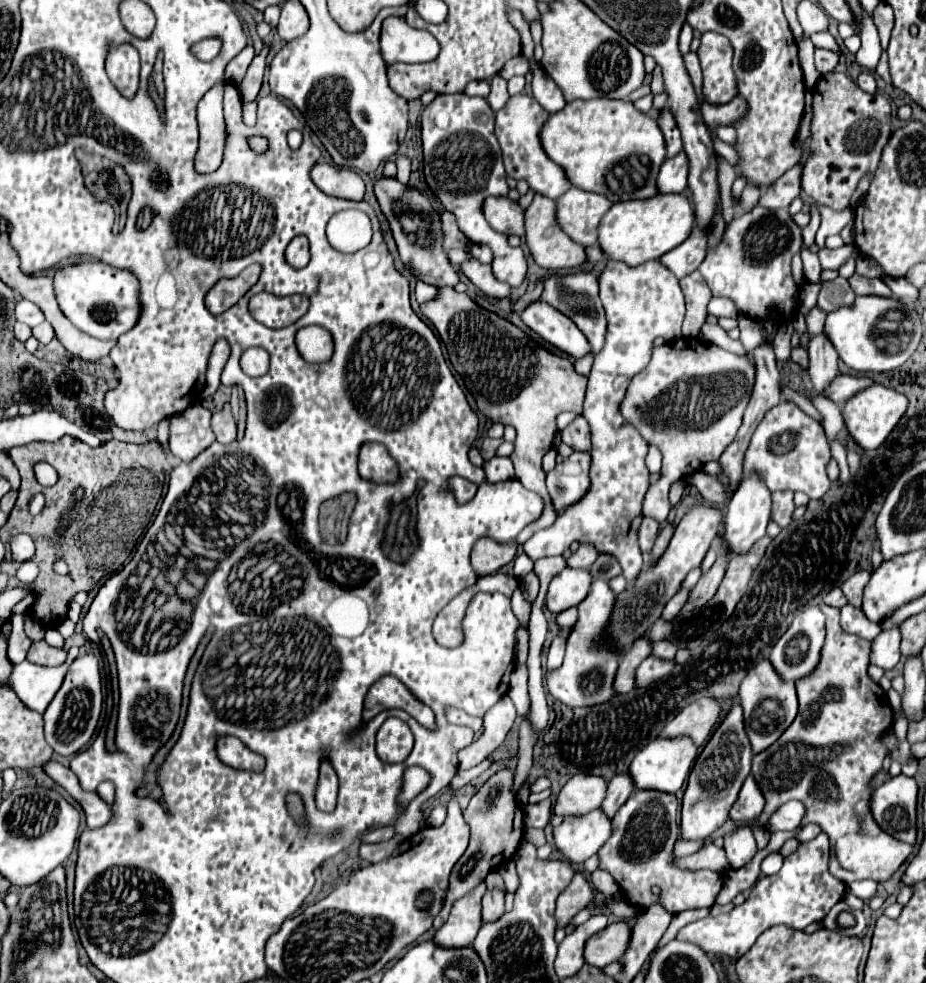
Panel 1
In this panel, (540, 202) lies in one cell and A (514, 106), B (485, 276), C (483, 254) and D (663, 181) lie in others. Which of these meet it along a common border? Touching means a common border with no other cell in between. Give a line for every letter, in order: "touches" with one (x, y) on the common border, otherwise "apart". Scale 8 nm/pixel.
A: touches (545, 196)
B: apart
C: apart
D: apart

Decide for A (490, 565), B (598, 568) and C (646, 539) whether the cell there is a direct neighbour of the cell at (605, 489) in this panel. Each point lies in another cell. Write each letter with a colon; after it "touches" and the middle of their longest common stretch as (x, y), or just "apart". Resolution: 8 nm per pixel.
A: touches (538, 530)
B: touches (615, 558)
C: touches (637, 539)

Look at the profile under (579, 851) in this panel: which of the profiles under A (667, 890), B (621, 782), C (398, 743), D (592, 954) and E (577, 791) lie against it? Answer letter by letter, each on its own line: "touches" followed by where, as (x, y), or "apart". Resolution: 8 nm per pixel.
A: touches (608, 838)
B: touches (605, 813)
C: apart
D: apart
E: touches (582, 814)

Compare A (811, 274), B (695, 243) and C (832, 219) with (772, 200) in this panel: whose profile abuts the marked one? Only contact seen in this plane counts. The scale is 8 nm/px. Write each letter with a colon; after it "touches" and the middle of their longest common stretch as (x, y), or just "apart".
A: apart
B: apart
C: apart

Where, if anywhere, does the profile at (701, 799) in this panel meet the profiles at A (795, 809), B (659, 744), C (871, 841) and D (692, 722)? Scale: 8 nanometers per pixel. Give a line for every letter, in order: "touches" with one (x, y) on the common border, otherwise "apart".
A: apart
B: touches (693, 763)
C: touches (751, 764)
D: touches (712, 731)

